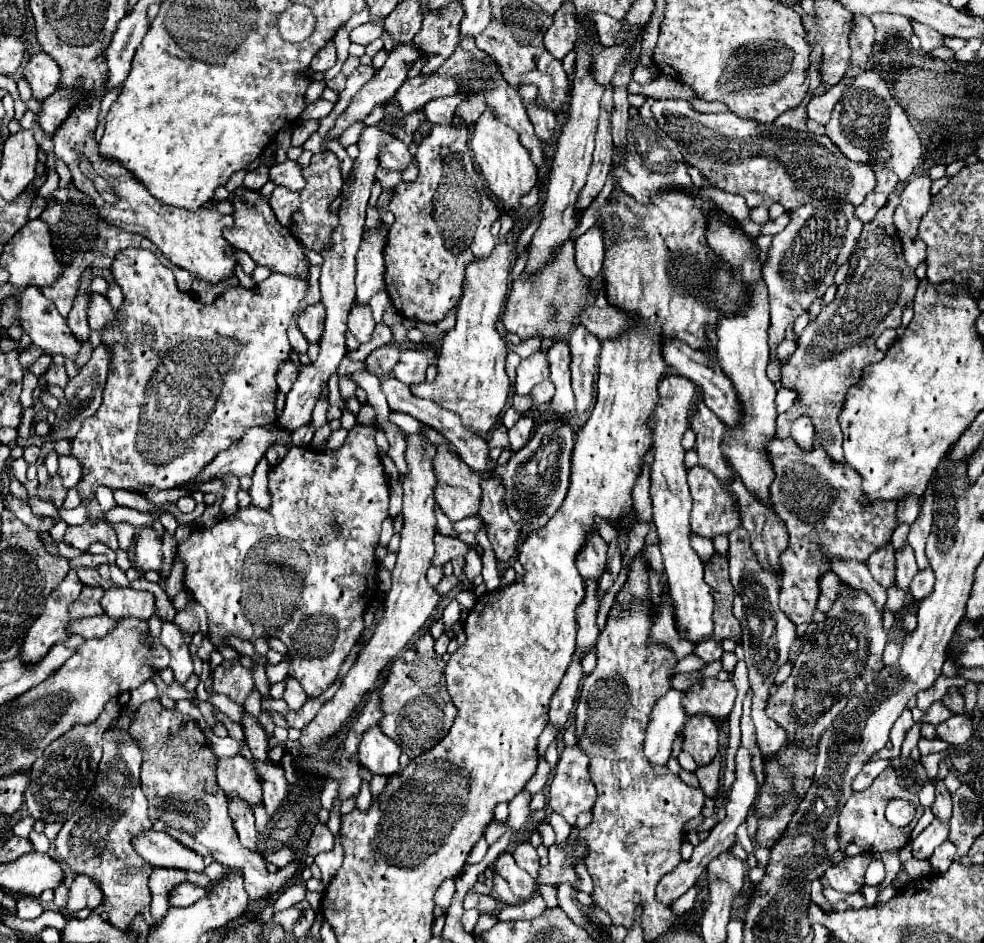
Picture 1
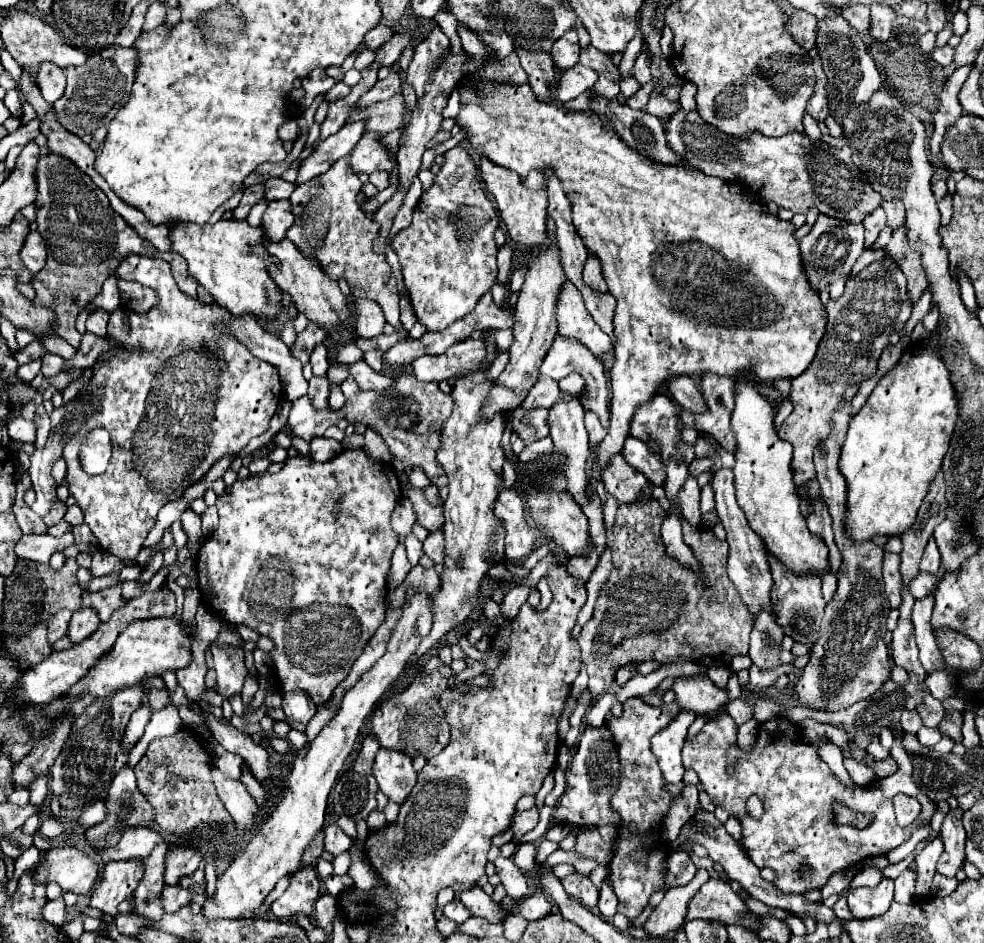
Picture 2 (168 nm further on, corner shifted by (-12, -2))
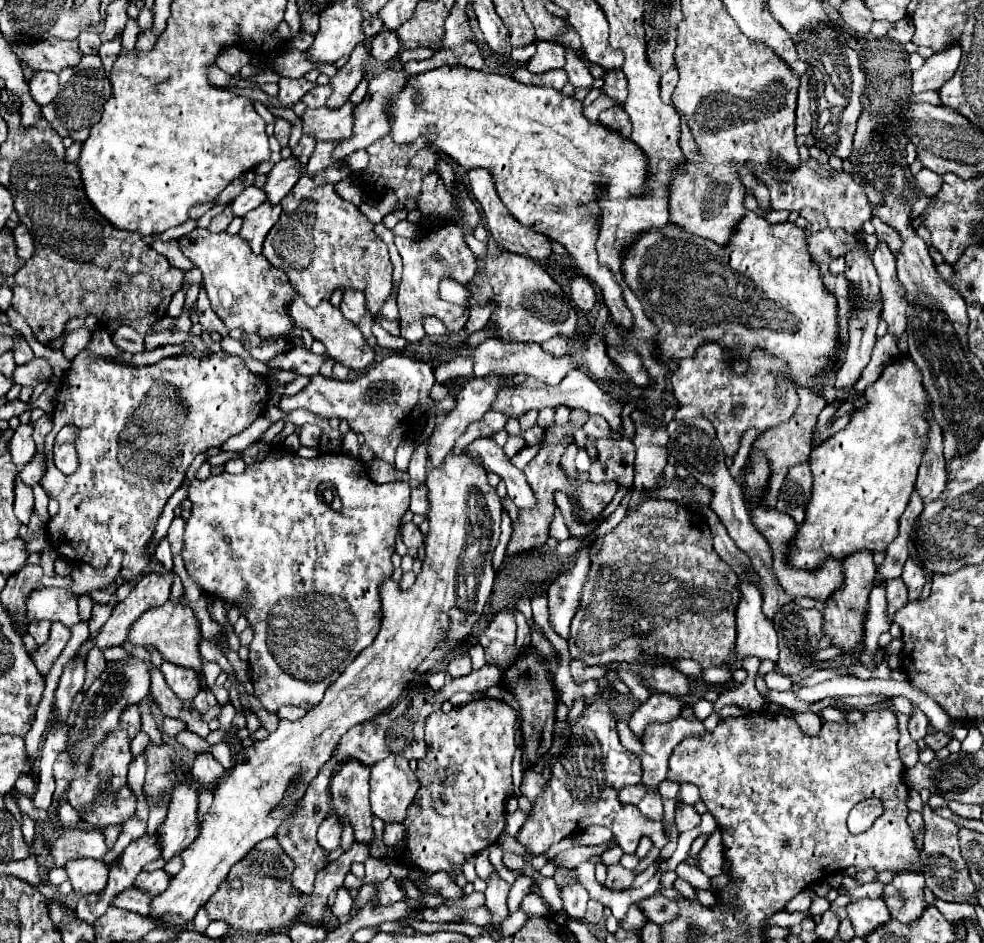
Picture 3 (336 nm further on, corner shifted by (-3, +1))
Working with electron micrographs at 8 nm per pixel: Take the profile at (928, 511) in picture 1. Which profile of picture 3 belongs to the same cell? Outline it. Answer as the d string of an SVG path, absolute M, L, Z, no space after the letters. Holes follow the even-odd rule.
M910 556L908 562L904 564L904 572L902 572L900 578L904 578L904 582L908 586L908 600L918 600L918 596L920 596L924 584L926 584L926 572L916 562L914 556Z

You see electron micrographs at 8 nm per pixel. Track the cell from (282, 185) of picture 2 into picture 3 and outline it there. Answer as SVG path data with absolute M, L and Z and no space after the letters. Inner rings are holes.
M248 186L248 188L244 188L244 192L232 202L234 216L244 216L246 212L254 210L256 206L260 206L264 200L266 200L264 188L258 188L258 186Z

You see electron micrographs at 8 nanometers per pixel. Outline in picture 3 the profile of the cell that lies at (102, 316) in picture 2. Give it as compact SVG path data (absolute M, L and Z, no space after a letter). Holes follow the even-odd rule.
M82 326L82 328L70 332L70 334L64 338L62 352L66 354L68 360L72 360L78 352L82 352L82 350L86 348L86 344L90 342L90 338L92 338L92 330L86 328L86 326Z

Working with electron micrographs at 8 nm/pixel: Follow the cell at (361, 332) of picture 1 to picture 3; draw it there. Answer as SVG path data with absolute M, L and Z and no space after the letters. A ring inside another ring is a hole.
M352 290L352 292L344 292L344 298L342 298L342 304L340 304L340 310L344 314L346 320L354 322L354 324L360 324L362 316L366 314L366 298L364 298L364 292L360 290Z

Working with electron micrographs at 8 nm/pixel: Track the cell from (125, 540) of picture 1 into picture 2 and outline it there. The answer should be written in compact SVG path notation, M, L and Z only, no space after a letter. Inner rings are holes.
M131 255L119 265L117 273L123 279L137 281L157 291L161 303L143 315L123 307L111 313L107 335L117 341L121 355L109 363L97 363L91 381L79 389L77 399L89 401L89 395L95 395L95 389L101 399L97 411L93 403L93 413L83 417L79 431L73 439L69 439L69 443L63 445L63 459L67 461L65 479L69 495L75 497L75 503L81 507L83 521L95 535L97 545L119 559L131 559L141 551L141 545L153 529L157 513L165 503L181 497L181 493L189 485L197 483L217 459L229 453L241 453L253 437L269 429L269 419L277 411L283 387L273 365L253 357L227 327L215 327L219 321L233 321L223 307L217 303L205 305L199 299L191 299L179 291L167 261ZM95 427L105 427L111 433L113 455L103 475L87 475L81 471L77 459L79 439Z

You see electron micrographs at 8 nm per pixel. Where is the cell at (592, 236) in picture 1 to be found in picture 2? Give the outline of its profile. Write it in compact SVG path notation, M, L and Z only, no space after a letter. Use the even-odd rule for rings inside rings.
M589 255L587 263L585 263L583 281L585 281L591 289L595 289L595 291L599 291L599 293L607 293L607 285L605 285L603 275L601 275L601 263L599 263L599 259L593 257L593 255Z

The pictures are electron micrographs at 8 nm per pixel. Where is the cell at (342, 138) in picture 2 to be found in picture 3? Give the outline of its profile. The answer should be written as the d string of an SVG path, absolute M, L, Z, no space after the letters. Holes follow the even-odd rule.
M296 156L288 160L280 160L272 172L268 174L268 182L264 184L264 190L268 192L268 200L278 204L284 194L288 194L294 184L300 180L300 176L306 172L306 168L300 164Z

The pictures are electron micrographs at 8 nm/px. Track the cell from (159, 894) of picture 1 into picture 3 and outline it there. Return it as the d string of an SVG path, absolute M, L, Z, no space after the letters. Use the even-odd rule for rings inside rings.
M180 784L172 792L168 818L158 828L158 846L162 858L168 862L180 856L198 836L198 792L190 786Z

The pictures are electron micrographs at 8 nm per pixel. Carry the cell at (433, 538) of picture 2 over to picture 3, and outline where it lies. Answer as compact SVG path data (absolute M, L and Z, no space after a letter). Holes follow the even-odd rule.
M408 522L402 526L402 540L408 548L424 548L424 534L414 522Z

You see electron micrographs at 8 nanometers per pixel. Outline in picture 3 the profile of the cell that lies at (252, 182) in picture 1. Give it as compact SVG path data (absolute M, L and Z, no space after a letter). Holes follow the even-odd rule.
M228 204L228 206L222 210L222 214L218 214L218 216L212 220L212 224L208 226L208 230L212 230L212 232L224 232L224 230L230 226L232 218L234 218L232 206Z

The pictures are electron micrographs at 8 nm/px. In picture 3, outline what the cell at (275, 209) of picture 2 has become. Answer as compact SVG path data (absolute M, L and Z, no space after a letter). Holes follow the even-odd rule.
M264 202L264 204L260 204L258 208L254 208L252 212L248 212L244 216L244 226L240 230L240 236L244 236L250 242L252 250L256 254L262 254L264 236L276 224L276 220L280 218L280 212L282 212L282 206L280 204Z

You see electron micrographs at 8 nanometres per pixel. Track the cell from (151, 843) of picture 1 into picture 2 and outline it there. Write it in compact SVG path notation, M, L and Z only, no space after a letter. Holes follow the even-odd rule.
M137 827L137 829L127 829L115 847L105 851L95 851L95 853L101 857L103 863L133 859L133 857L147 857L159 841L161 841L159 833L147 827Z

